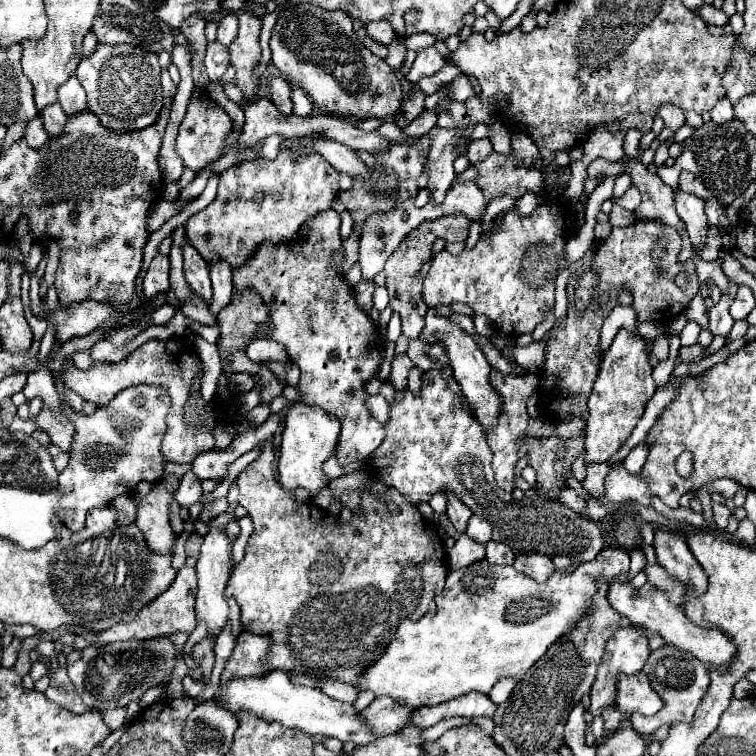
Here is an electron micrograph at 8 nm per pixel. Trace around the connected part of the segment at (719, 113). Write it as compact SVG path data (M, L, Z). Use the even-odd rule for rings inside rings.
M721 97L719 101L717 101L717 105L711 109L711 119L715 121L715 123L725 123L725 121L729 121L729 119L733 119L735 115L733 115L733 107L731 107L731 103L729 103L729 99L727 97Z

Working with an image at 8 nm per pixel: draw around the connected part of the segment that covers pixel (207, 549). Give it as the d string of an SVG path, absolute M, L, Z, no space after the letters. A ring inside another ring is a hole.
M209 523L209 531L207 531L207 535L203 535L203 545L201 545L201 551L199 551L199 557L197 557L197 565L195 565L197 579L199 579L197 607L195 609L197 609L197 617L207 623L207 629L209 629L211 635L221 633L221 629L225 627L227 621L231 621L235 635L241 633L239 605L233 597L225 595L227 581L229 581L229 575L231 575L231 547L233 547L233 541L225 533L225 529Z

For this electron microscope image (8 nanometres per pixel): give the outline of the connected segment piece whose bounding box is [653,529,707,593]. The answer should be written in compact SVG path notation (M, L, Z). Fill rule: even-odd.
M657 529L653 547L657 553L657 561L683 585L691 583L697 593L703 593L707 589L707 577L679 531Z

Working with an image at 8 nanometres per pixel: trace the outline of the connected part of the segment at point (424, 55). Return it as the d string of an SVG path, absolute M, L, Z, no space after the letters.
M425 47L423 51L417 53L417 59L413 61L413 67L411 67L407 79L409 81L419 81L423 77L435 75L445 63L447 63L445 57L441 57L435 47Z

